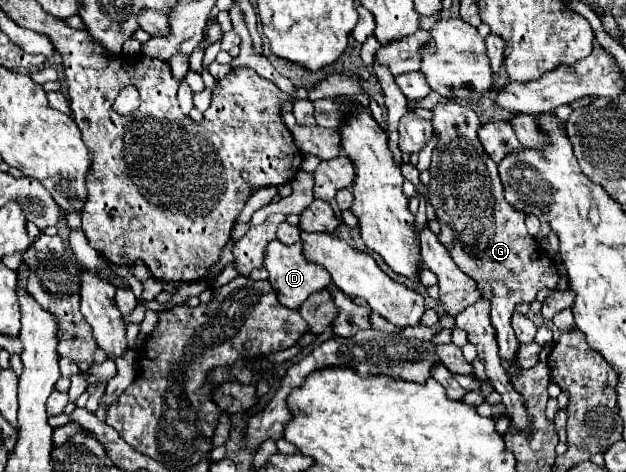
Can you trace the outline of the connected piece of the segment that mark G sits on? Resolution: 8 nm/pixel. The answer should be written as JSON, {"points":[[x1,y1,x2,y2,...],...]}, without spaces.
{"points":[[438,103,432,109,432,125,438,135,438,145,430,165,430,205,440,221,438,239,450,249,458,241,458,267,476,281,482,299,490,301,490,319,496,329,500,357,510,363,508,373,518,373,514,363,514,351,518,351,518,339,510,327,514,307,522,301,534,301,538,291,554,289,558,273,554,261,544,255,540,243,528,235,524,225,524,213,514,211,506,199,498,177,498,167,486,155,478,141,478,115,460,103]]}

